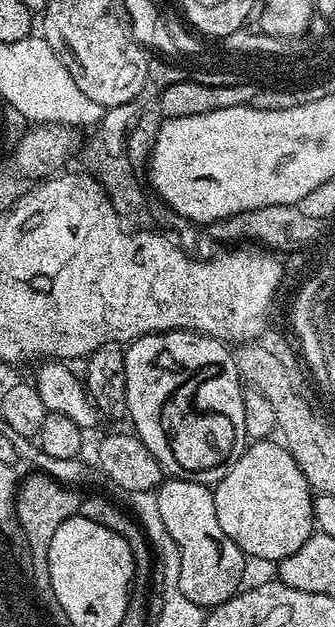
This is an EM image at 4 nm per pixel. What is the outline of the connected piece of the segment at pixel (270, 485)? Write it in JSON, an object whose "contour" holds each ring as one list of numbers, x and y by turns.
{"contour":[[273,439,253,441,234,463,232,470,228,470,225,478,218,481,213,494,216,518,220,518,220,530,224,530,224,534,228,534,228,538,232,538,232,542,236,542,236,546,247,557,281,562,296,554,296,550,300,550,300,546,304,546,304,542,315,535,314,496,310,484,296,466,289,450]]}

